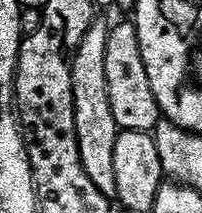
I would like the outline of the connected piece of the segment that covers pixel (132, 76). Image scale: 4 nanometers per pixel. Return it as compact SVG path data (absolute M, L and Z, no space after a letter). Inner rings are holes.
M134 20L119 21L107 30L105 83L109 87L109 107L113 107L113 119L120 129L154 130L161 114L153 87L149 87L149 75L145 75L145 63L141 59Z

